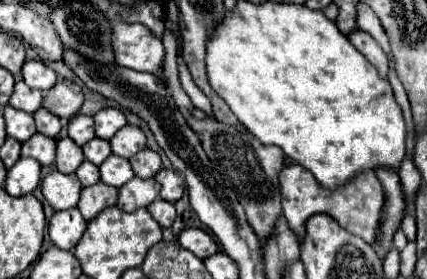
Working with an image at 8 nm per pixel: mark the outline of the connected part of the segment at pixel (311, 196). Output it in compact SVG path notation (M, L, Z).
M291 163L291 165L283 165L281 169L279 187L281 187L283 215L289 227L299 235L299 239L303 237L305 221L315 213L331 215L333 219L337 219L337 223L343 229L347 229L353 235L359 235L367 243L373 243L377 239L377 227L381 219L381 207L385 201L385 193L373 171L365 171L365 175L357 175L353 183L345 183L345 187L337 187L337 191L329 191L325 187L319 187L313 175L305 167Z

